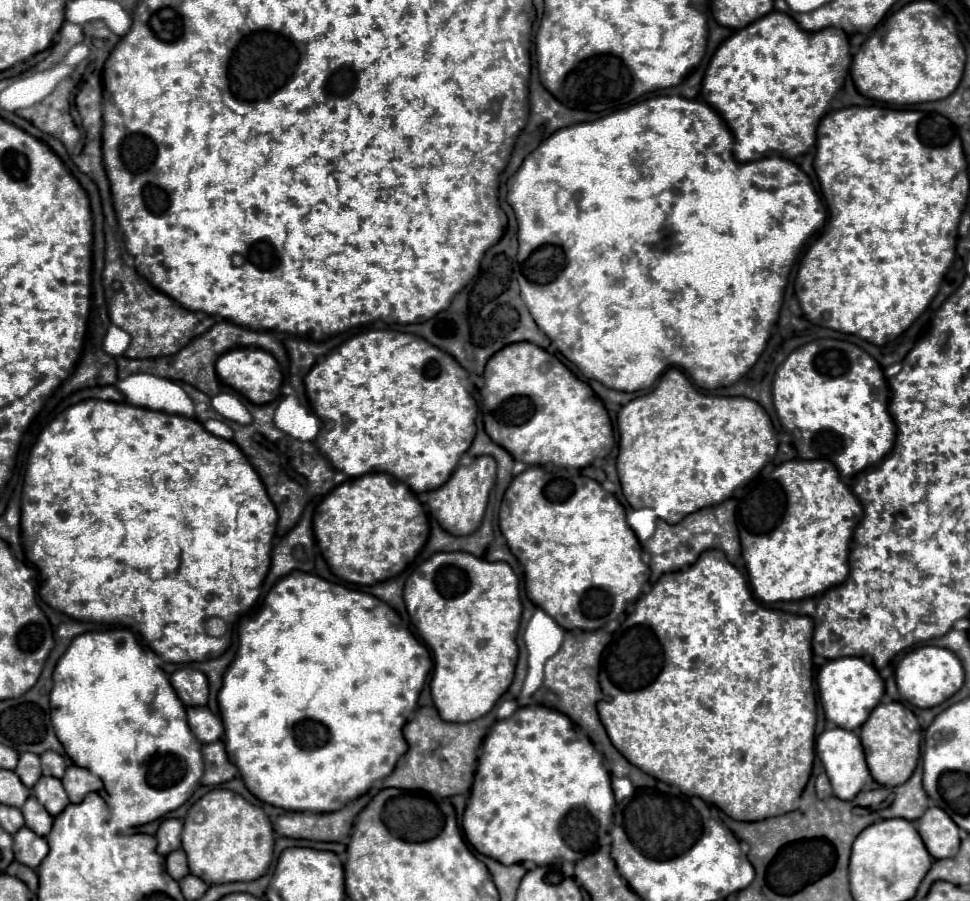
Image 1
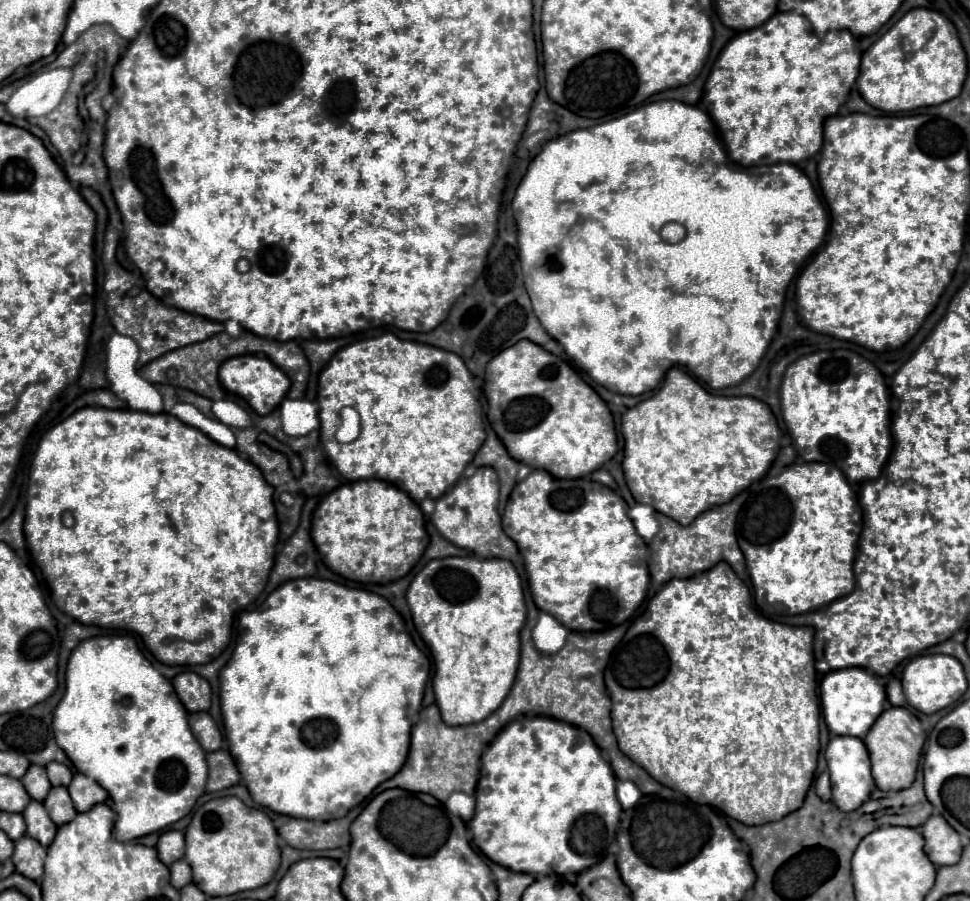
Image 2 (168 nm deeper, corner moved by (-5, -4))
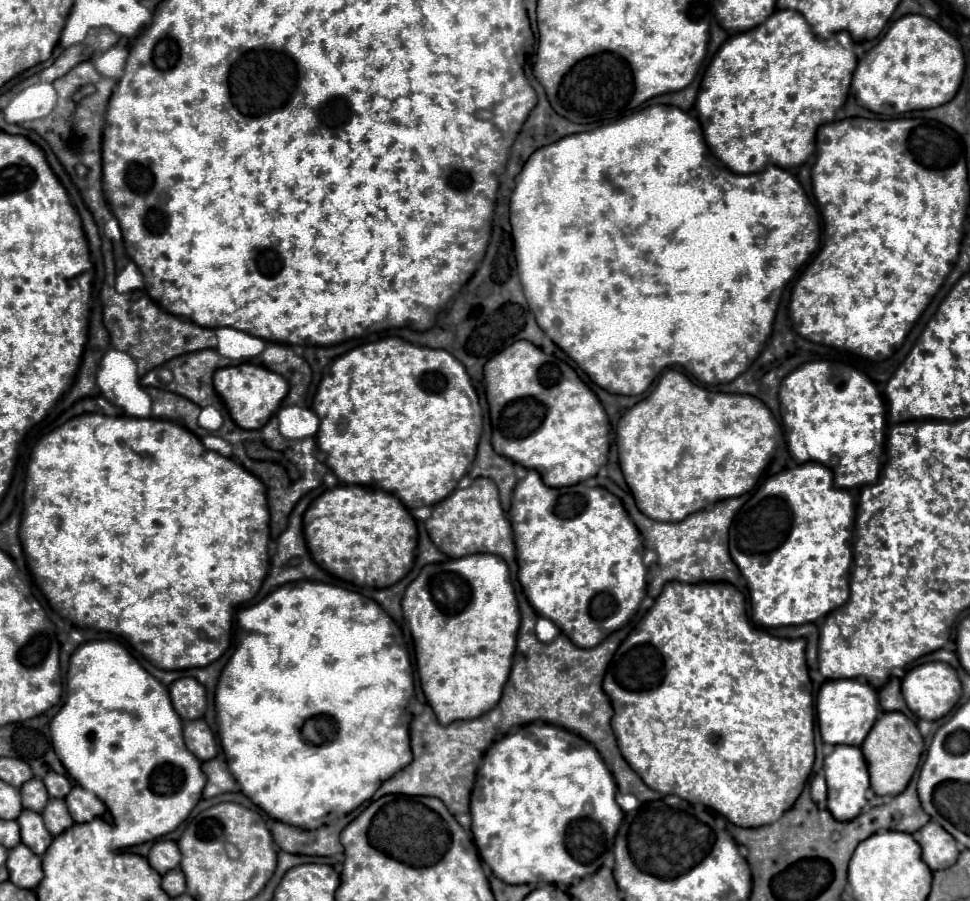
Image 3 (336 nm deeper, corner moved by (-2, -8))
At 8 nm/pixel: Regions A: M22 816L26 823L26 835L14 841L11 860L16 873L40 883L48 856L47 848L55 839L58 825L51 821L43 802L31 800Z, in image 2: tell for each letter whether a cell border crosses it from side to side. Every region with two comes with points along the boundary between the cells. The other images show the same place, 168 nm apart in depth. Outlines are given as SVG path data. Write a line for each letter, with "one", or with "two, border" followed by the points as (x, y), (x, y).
A: two, border (26, 833), (36, 840), (46, 849)

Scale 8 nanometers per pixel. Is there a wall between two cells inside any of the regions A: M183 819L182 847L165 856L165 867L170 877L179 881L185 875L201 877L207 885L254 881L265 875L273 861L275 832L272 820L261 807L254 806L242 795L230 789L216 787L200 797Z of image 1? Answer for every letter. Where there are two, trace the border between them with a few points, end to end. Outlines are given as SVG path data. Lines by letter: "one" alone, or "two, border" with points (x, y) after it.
A: two, border (180, 848), (185, 853), (189, 873)

